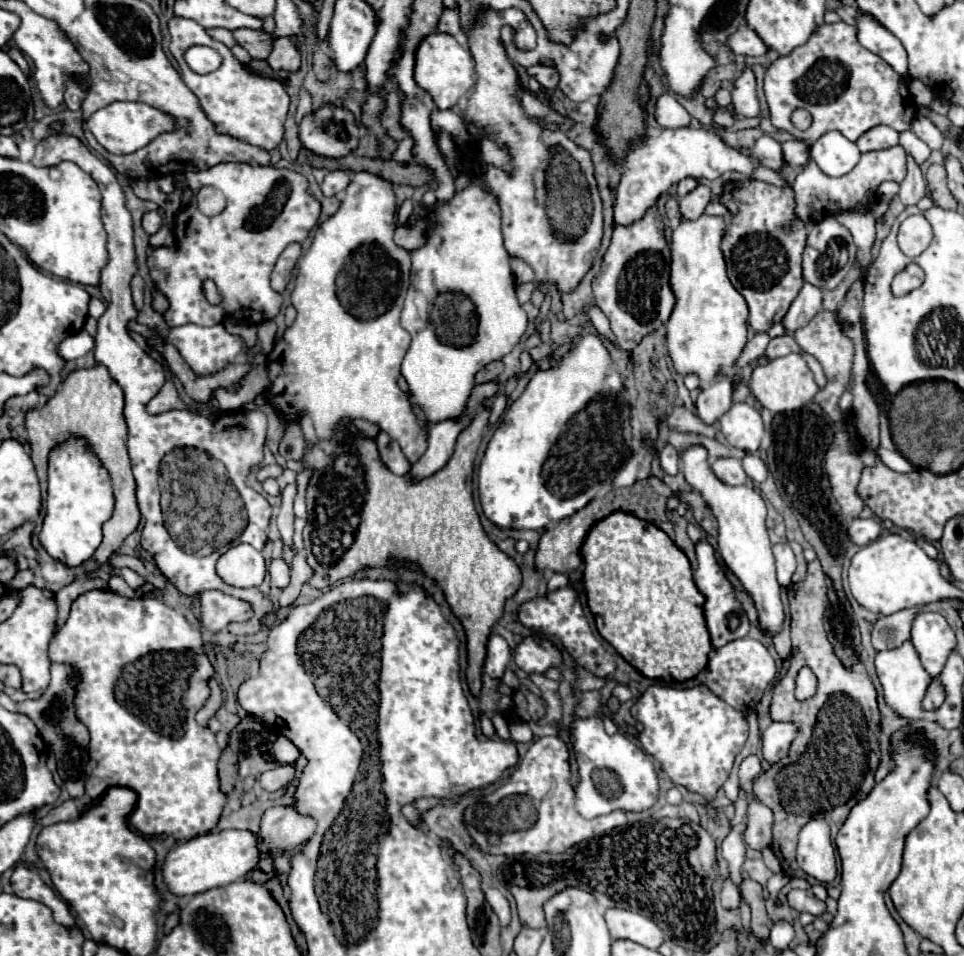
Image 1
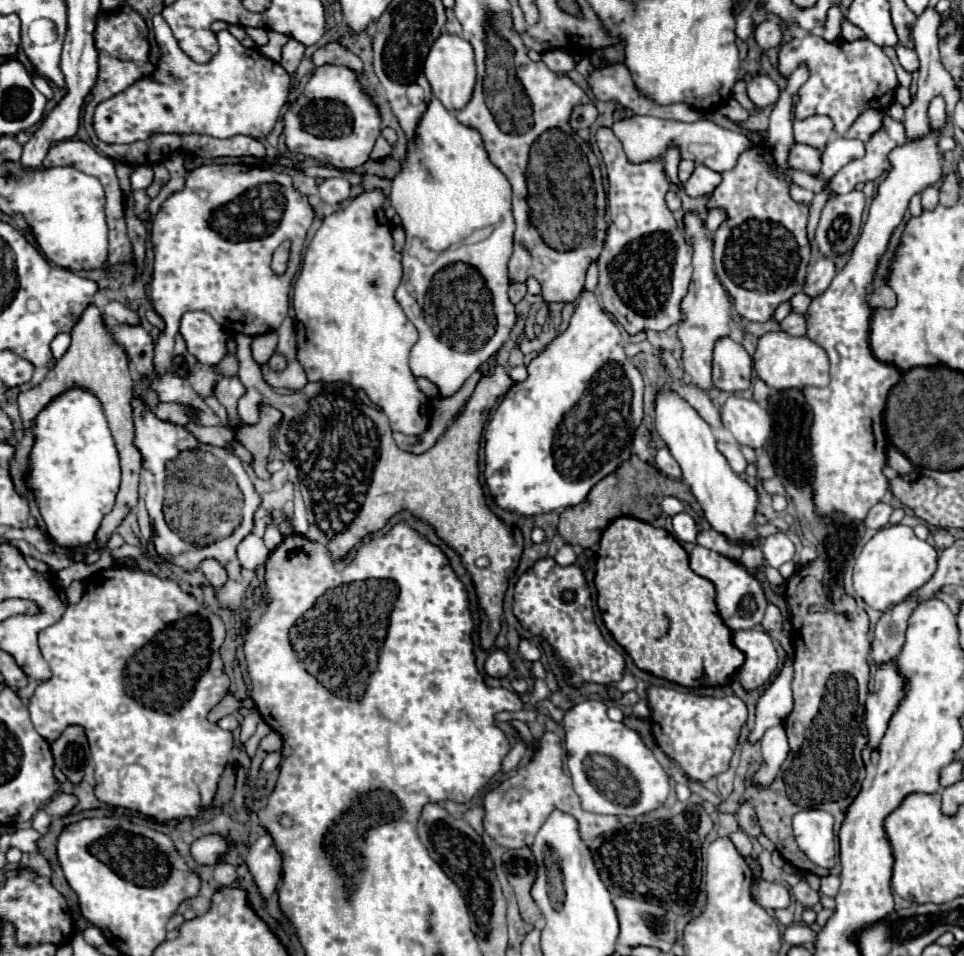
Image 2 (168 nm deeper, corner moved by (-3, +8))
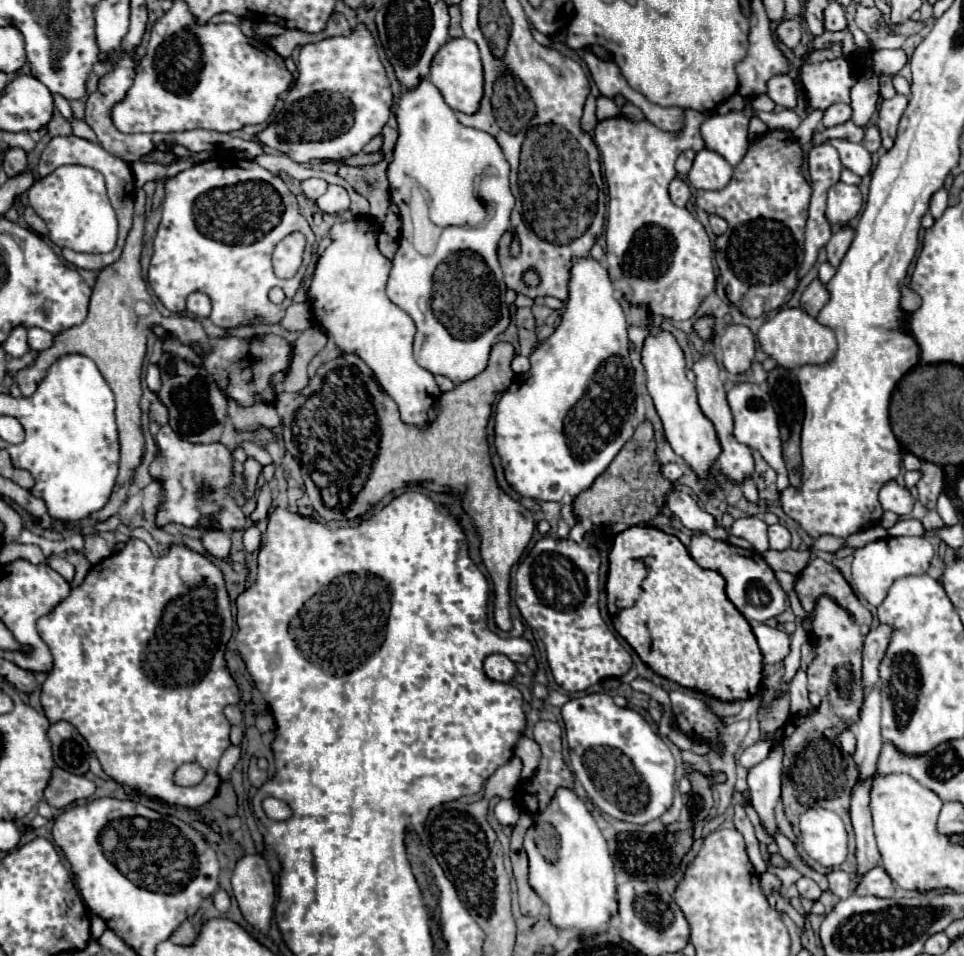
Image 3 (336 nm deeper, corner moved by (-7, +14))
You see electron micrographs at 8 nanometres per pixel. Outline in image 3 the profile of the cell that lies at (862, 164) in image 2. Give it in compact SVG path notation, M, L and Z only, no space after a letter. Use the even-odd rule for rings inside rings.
M896 94L894 98L882 100L878 108L878 128L882 132L882 148L888 150L892 146L896 136L896 126L900 122L900 114L906 110L908 98L902 94Z

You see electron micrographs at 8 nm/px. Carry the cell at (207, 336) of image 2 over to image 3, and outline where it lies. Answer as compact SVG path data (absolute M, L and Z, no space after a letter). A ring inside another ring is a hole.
M192 292L186 300L186 310L188 310L188 314L192 314L196 318L206 318L206 316L210 316L210 310L212 310L210 298L204 292Z

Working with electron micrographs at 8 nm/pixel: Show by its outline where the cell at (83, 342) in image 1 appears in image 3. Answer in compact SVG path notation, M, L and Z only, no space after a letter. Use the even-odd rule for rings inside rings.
M30 328L28 330L28 346L34 352L44 350L44 346L48 346L48 342L52 342L52 338L54 338L54 334L50 334L42 328Z

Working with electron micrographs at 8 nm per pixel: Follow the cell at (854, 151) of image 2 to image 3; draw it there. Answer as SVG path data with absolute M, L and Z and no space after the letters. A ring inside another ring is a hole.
M870 126L866 130L866 136L864 136L864 148L870 152L870 154L876 154L880 148L882 148L882 138L880 138L880 130L876 126Z

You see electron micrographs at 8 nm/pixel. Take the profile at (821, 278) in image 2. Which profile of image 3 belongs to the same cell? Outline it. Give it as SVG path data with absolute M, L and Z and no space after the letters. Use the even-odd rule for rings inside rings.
M850 224L842 226L836 234L832 234L830 242L826 244L826 260L832 264L832 266L838 266L840 260L844 258L850 242L854 238L854 228Z

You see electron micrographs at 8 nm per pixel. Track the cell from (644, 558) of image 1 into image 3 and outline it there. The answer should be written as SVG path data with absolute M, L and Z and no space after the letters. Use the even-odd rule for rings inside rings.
M634 526L618 534L610 552L608 612L616 632L636 650L642 662L656 674L684 688L704 692L722 702L748 700L762 690L762 654L748 620L736 610L724 592L724 578L700 568L684 544L658 528Z

